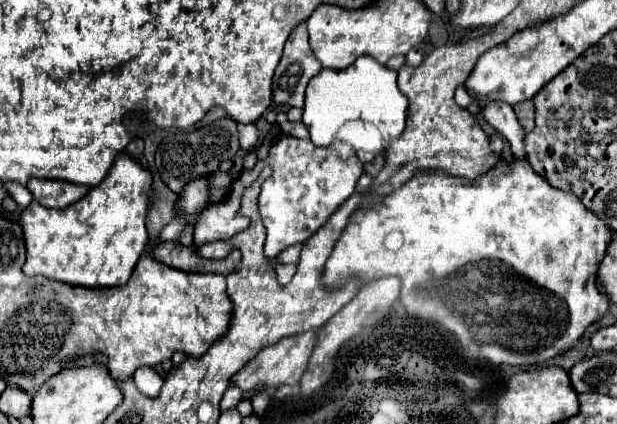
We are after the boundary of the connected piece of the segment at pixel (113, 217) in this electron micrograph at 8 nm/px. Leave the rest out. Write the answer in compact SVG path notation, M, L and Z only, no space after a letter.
M122 151L106 179L66 209L46 209L32 201L20 215L26 239L26 275L42 275L80 287L124 285L148 243L146 215L152 201L152 173Z

